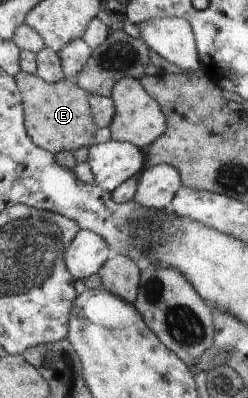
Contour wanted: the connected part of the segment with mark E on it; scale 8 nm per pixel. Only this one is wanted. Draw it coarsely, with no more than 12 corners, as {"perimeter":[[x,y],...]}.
{"perimeter":[[22,70],[27,130],[59,154],[92,145],[88,93]]}

